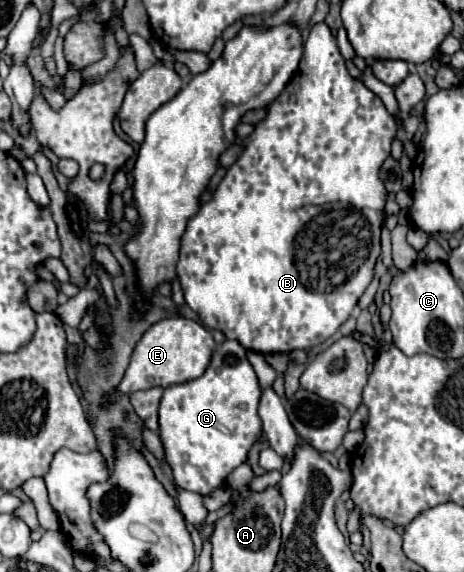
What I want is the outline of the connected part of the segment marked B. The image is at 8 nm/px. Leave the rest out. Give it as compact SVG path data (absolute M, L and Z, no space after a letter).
M324 22L312 26L308 40L304 44L304 56L300 60L300 68L282 94L268 106L268 116L256 124L256 130L244 140L242 156L228 168L224 180L216 188L212 200L200 208L196 216L192 216L186 224L186 232L182 236L180 260L176 264L178 280L184 290L186 304L200 316L200 320L214 330L226 334L228 340L238 340L244 348L256 350L262 354L270 352L292 352L296 348L312 348L328 340L352 314L358 298L364 294L368 284L372 282L374 264L380 254L380 226L384 220L384 202L386 188L382 180L378 180L378 168L382 160L390 154L392 140L396 138L396 122L394 116L386 110L382 100L370 92L360 80L352 78L344 66L344 58L338 50L330 28Z

